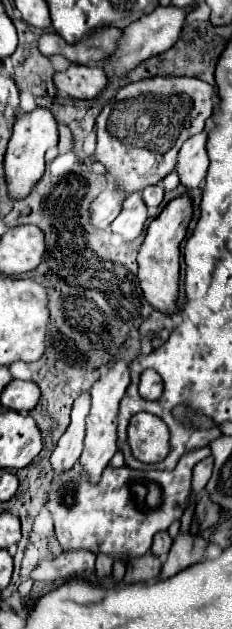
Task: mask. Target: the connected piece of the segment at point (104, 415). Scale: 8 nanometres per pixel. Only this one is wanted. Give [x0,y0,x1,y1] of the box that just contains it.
[81,360,129,482]

